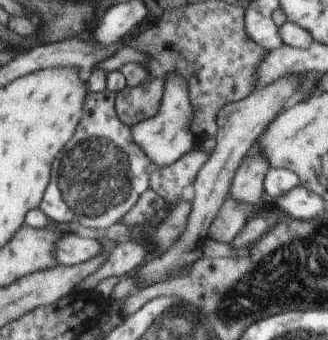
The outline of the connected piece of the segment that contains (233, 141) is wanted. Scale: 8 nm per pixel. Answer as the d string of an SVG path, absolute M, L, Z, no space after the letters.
M292 74L277 79L265 88L255 89L250 96L243 100L223 105L219 109L215 117L218 125L216 146L193 181L195 197L192 201L194 207L187 221L187 229L180 235L180 240L176 241L176 244L140 269L140 273L136 274L138 289L178 277L176 275L184 267L188 267L197 259L204 257L202 251L204 242L209 238L209 229L212 222L219 214L224 200L229 196L229 189L236 170L240 167L248 150L256 145L260 133L264 133L264 130L278 117L279 113L297 98L298 89L297 75Z

